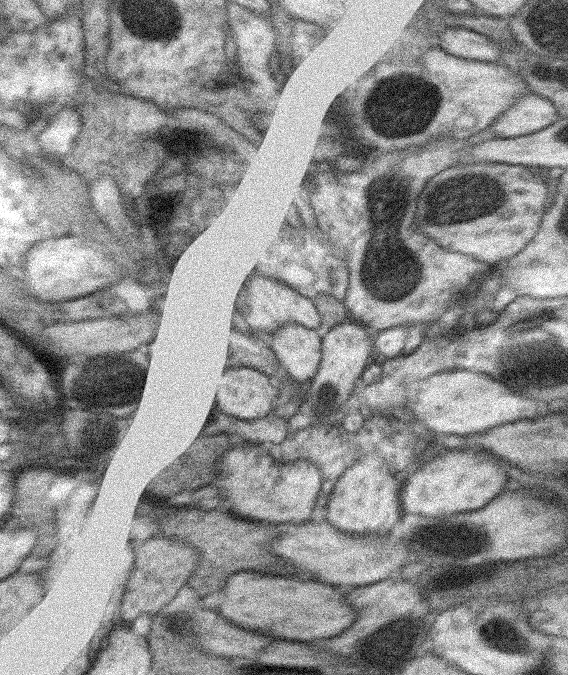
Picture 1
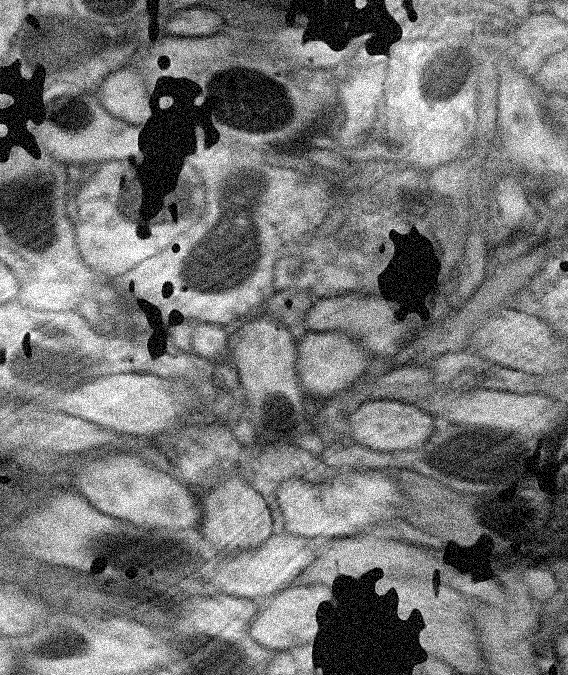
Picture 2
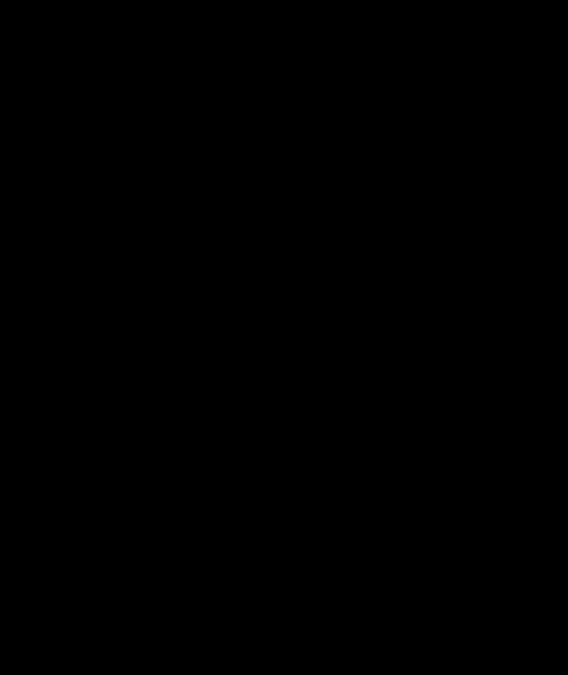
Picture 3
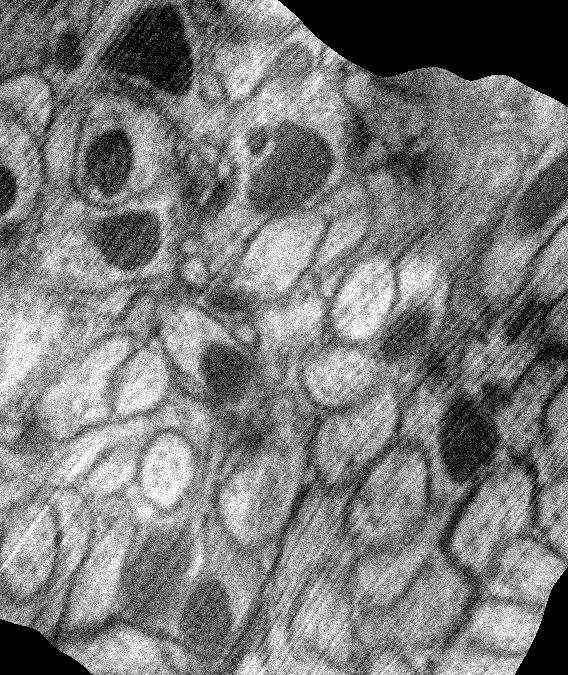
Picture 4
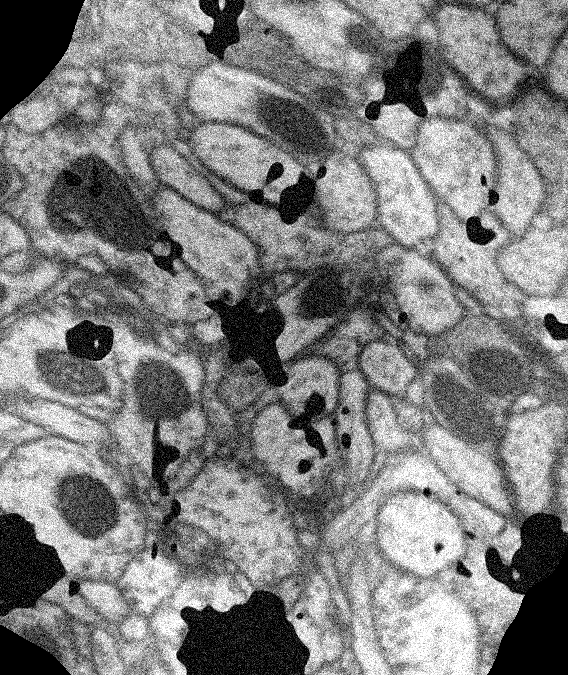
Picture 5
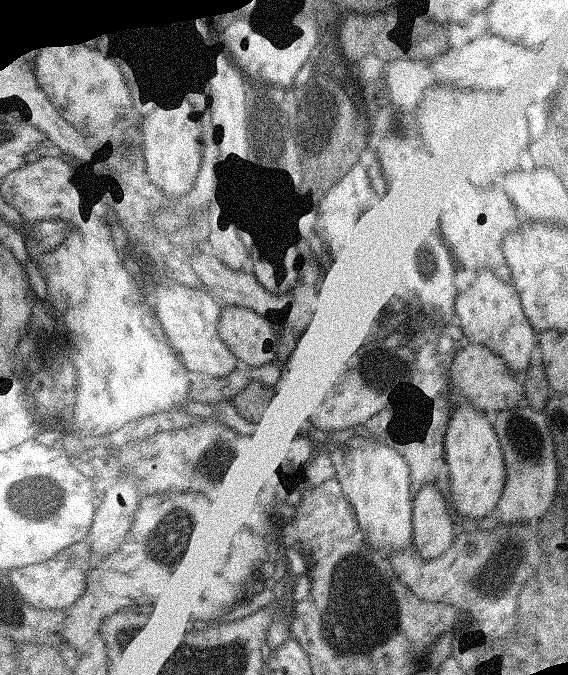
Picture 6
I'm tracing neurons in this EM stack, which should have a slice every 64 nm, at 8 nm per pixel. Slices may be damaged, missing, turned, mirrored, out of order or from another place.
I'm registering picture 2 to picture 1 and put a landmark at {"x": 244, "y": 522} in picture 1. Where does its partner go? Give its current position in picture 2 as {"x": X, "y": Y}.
{"x": 337, "y": 539}

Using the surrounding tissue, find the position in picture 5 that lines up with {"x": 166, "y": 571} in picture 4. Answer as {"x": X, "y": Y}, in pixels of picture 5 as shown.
{"x": 456, "y": 394}

